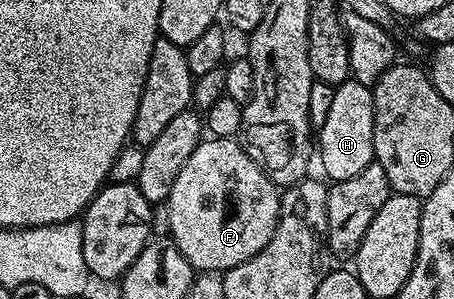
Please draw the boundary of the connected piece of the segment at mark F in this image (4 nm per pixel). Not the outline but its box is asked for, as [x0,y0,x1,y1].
[168,138,282,272]

